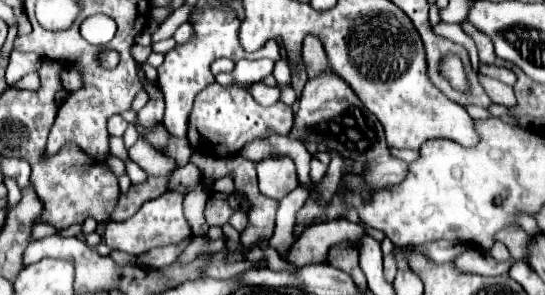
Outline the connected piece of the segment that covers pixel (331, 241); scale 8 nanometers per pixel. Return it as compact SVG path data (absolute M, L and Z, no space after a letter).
M346 219L316 224L304 230L304 234L292 244L284 258L292 266L318 264L326 260L330 246L345 240L357 242L363 235L364 230L360 225Z

